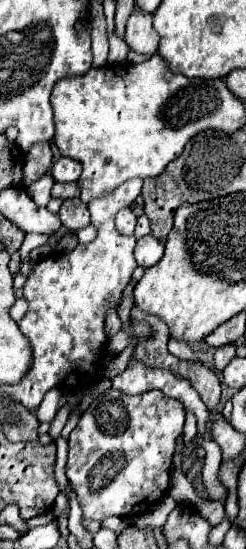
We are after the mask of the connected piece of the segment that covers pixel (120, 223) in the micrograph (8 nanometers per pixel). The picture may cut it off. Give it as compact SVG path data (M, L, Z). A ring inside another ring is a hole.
M124 208L122 212L118 212L118 216L116 216L116 228L118 228L118 232L124 234L124 236L134 234L136 214L134 214L130 208Z

